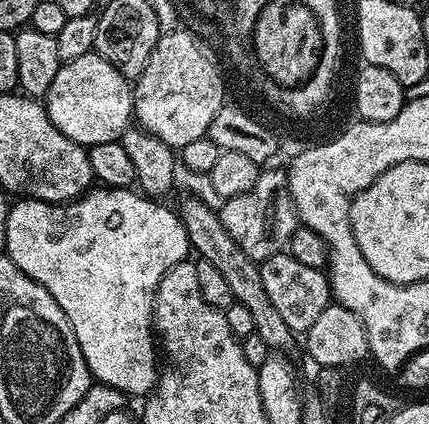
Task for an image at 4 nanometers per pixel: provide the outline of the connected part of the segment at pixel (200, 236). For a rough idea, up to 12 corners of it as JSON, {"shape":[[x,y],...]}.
{"shape":[[185,195],[175,212],[192,252],[213,264],[254,332],[285,351],[295,334],[218,210]]}

